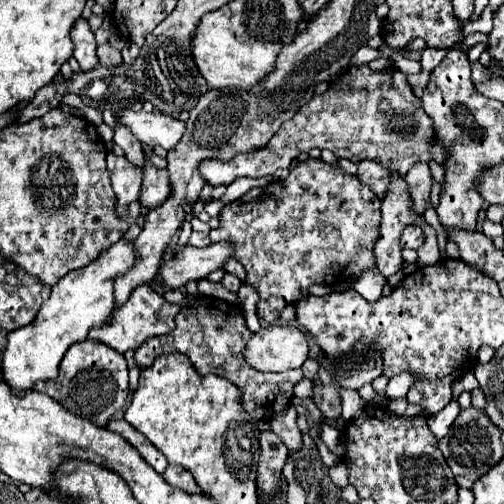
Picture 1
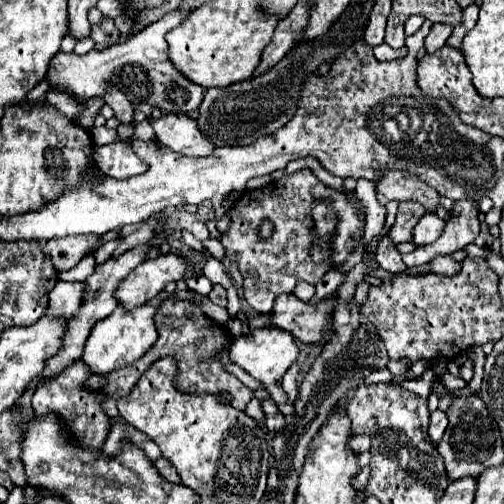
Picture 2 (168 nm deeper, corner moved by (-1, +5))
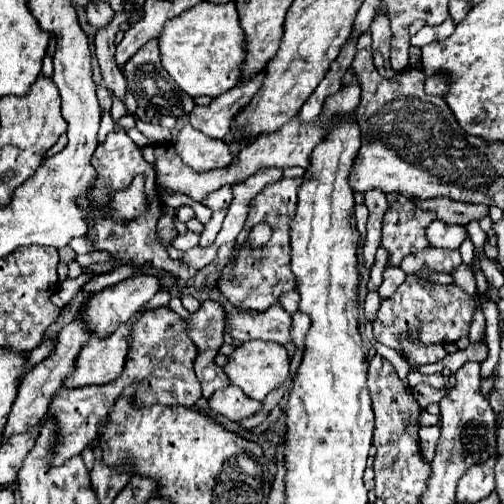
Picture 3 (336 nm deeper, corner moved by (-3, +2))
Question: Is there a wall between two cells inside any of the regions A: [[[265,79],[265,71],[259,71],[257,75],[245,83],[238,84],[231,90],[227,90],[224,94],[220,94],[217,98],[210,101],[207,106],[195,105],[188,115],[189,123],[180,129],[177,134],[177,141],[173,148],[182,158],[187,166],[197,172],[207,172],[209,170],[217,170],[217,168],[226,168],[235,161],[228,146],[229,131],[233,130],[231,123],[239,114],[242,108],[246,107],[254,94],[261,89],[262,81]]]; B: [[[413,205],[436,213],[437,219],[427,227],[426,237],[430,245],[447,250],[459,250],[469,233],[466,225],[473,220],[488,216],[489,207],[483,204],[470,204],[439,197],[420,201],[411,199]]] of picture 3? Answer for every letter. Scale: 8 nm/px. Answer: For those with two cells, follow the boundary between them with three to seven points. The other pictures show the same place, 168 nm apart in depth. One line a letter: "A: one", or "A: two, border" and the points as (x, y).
A: two, border (188, 123), (210, 137), (225, 139)
B: two, border (437, 219), (449, 224), (461, 224), (464, 227)

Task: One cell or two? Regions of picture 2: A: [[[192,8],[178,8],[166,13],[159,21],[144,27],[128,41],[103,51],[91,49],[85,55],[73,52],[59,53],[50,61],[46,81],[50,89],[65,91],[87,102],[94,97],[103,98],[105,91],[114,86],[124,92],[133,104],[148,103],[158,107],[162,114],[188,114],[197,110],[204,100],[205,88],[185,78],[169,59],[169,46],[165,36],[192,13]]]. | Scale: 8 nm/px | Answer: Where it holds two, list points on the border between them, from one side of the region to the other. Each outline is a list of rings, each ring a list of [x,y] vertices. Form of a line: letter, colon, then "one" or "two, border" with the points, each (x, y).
A: one

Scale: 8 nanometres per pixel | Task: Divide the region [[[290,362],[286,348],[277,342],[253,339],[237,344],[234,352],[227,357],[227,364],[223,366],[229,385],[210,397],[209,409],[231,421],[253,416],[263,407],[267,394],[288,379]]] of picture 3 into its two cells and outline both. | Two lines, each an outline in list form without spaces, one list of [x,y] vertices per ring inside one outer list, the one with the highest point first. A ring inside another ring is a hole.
[[[253,339],[237,344],[234,352],[227,357],[223,372],[229,380],[229,385],[238,386],[252,400],[263,401],[271,390],[277,389],[288,379],[290,362],[290,357],[283,345]]]
[[[228,385],[221,392],[217,391],[208,400],[209,409],[215,414],[222,414],[228,420],[239,421],[259,412],[263,401],[248,398],[238,386]]]

